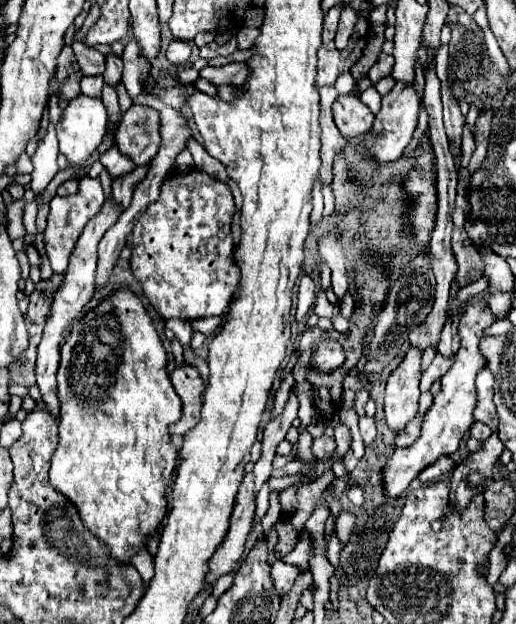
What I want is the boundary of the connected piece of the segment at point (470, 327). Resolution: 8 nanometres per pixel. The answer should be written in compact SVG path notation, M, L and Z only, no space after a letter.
M482 299L480 303L474 303L466 309L466 313L460 319L458 325L458 333L462 337L462 349L458 349L458 353L454 355L454 365L452 369L442 377L442 389L434 395L434 403L428 409L428 413L424 415L424 425L422 425L422 435L420 439L406 449L396 449L394 455L386 461L386 465L382 467L382 487L384 487L384 497L386 499L398 499L408 487L410 483L418 477L418 473L428 467L430 463L434 463L438 457L442 455L452 455L460 441L464 439L464 435L468 433L472 421L474 421L474 407L476 407L476 375L478 371L486 365L486 359L482 357L478 343L484 337L484 329L494 321L494 315L488 307L488 299Z

